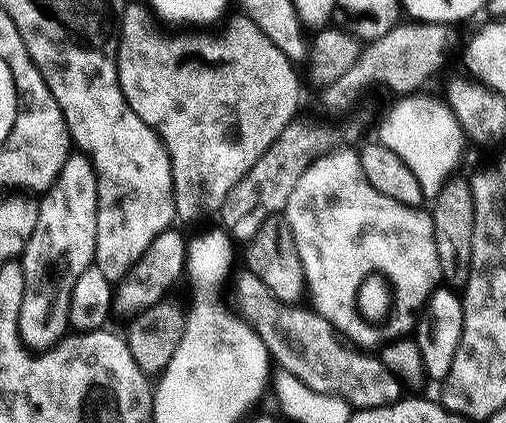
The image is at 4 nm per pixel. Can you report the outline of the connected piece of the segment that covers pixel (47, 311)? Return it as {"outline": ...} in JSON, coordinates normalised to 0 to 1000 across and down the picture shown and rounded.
{"outline":[[[160,355],[140,357],[105,440],[75,473],[71,544],[63,544],[40,608],[47,695],[36,745],[36,797],[53,825],[103,823],[132,792],[142,676],[186,619],[192,504],[194,423],[178,371]]]}

